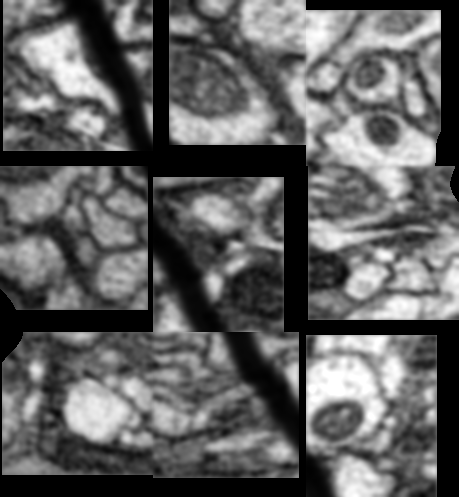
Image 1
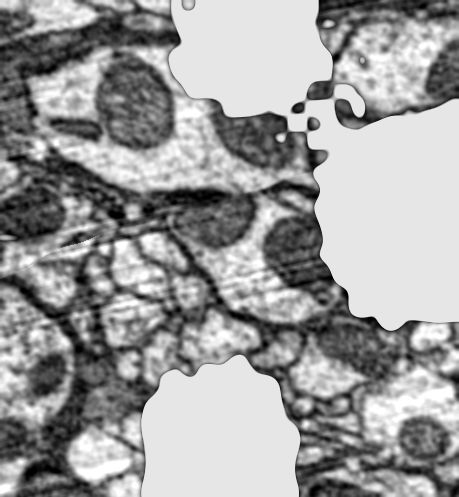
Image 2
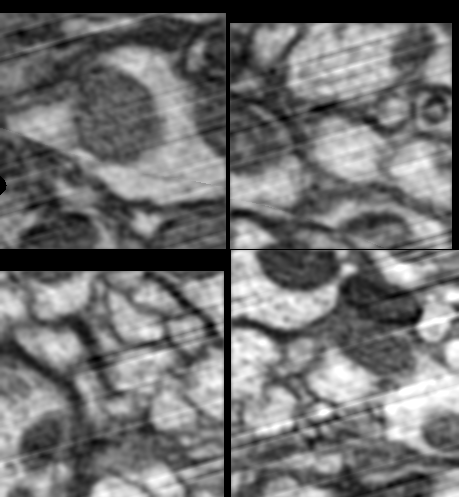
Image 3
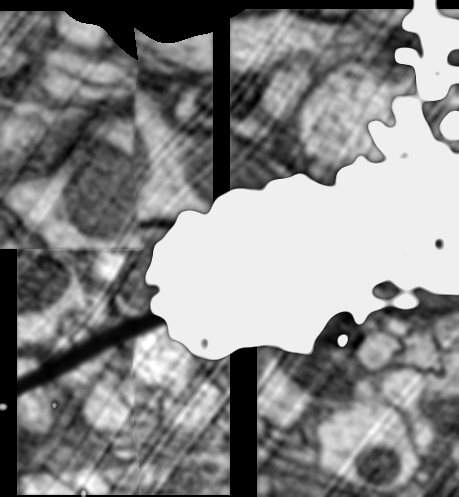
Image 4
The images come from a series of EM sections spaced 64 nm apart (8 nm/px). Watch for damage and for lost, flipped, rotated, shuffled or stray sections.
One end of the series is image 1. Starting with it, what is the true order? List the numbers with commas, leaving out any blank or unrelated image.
1, 4, 3, 2

